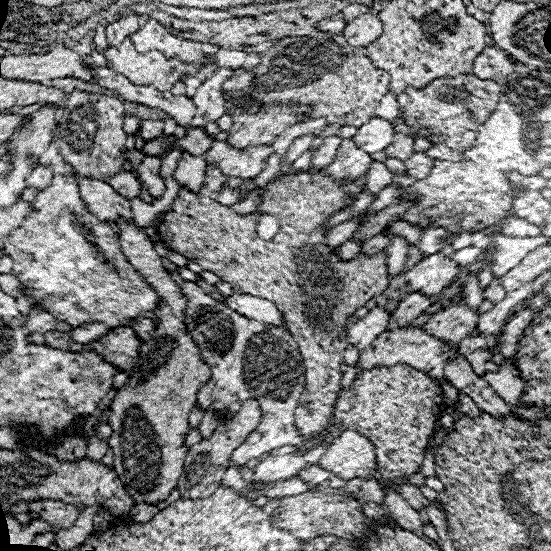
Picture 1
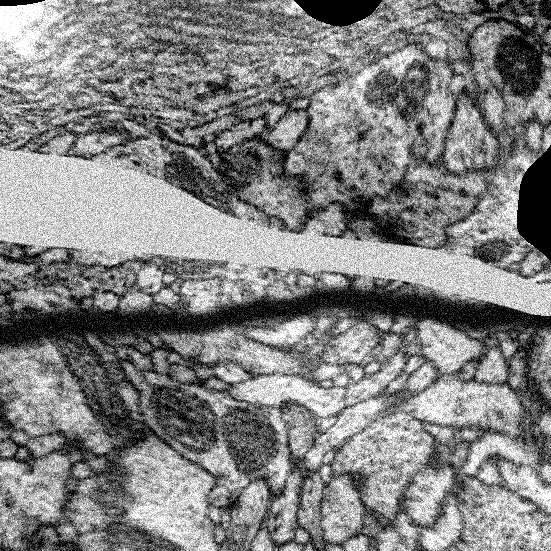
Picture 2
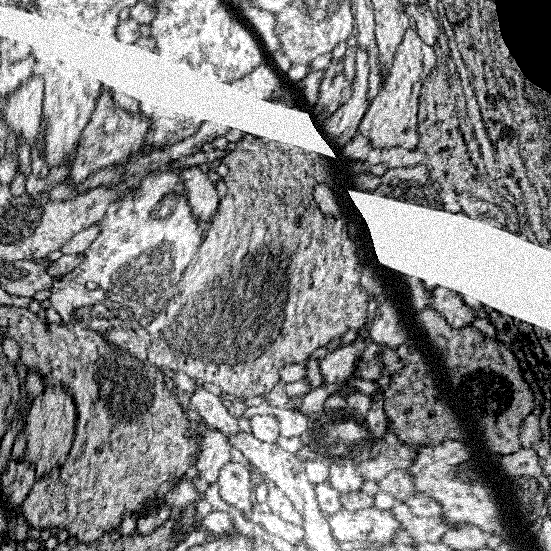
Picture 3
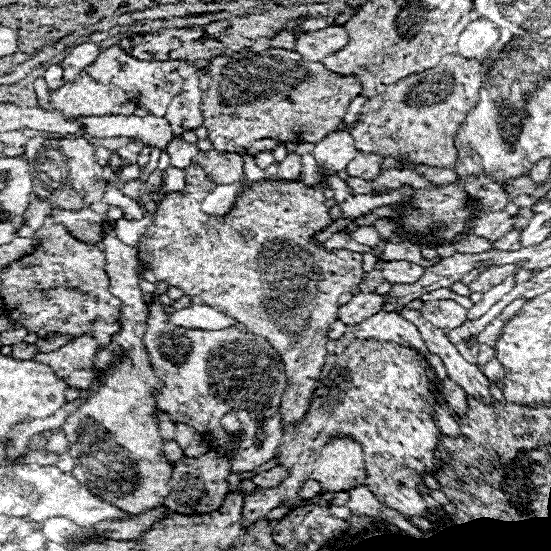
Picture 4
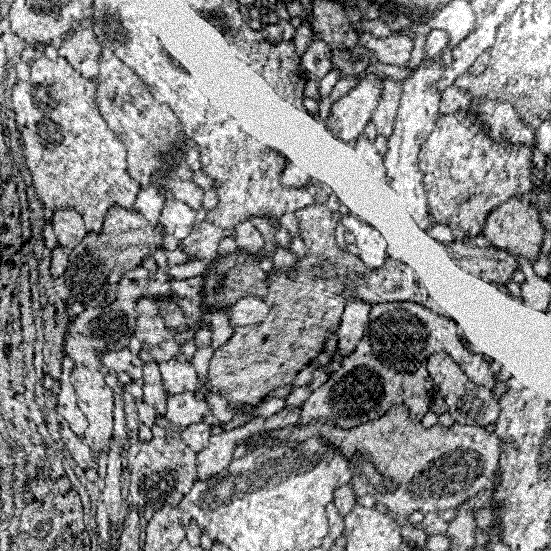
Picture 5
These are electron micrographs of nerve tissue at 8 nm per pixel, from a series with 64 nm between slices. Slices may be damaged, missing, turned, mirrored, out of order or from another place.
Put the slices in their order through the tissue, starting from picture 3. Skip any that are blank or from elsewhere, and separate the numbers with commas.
3, 4, 1, 5, 2

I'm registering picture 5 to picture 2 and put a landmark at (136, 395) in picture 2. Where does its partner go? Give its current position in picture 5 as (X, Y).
(320, 427)

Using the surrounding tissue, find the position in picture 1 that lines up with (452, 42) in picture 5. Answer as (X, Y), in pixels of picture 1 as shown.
(491, 381)

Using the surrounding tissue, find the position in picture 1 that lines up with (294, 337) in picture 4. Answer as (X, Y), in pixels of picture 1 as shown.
(316, 349)

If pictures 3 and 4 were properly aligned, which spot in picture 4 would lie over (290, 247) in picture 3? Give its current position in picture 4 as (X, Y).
(252, 238)

